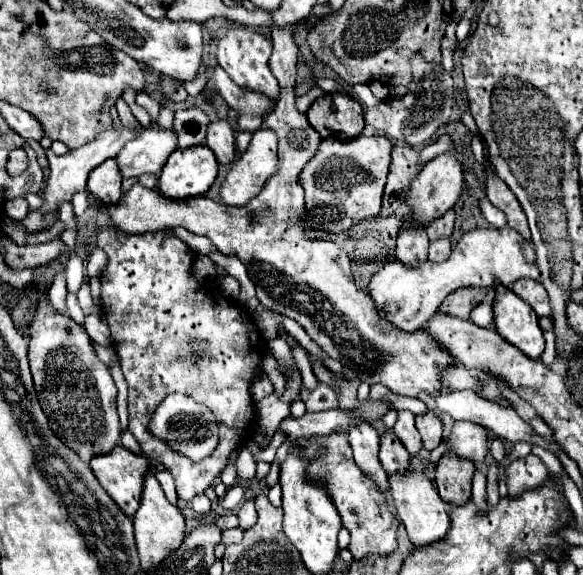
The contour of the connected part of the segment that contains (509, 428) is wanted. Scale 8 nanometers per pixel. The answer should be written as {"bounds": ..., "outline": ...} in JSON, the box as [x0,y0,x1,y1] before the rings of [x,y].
{"bounds":[435,390,563,454],"outline":[[[459,390],[459,392],[451,392],[451,394],[437,394],[435,396],[435,404],[437,404],[437,408],[441,412],[447,412],[453,420],[469,420],[469,422],[475,422],[475,424],[487,428],[499,440],[505,440],[505,442],[511,442],[511,444],[515,444],[515,442],[529,442],[529,444],[541,446],[541,448],[545,448],[545,450],[549,450],[553,454],[563,452],[561,444],[557,444],[555,440],[545,440],[543,436],[539,436],[525,420],[521,420],[517,416],[517,412],[513,408],[499,406],[499,404],[489,402],[489,400],[483,400],[473,390]]]}

